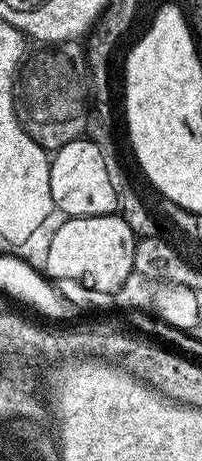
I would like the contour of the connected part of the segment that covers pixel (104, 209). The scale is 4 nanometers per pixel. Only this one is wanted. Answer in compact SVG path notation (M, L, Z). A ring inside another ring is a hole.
M89 137L68 141L59 151L53 152L50 161L50 188L55 208L66 217L96 217L112 215L118 211L116 189L108 178L104 165L104 153Z

